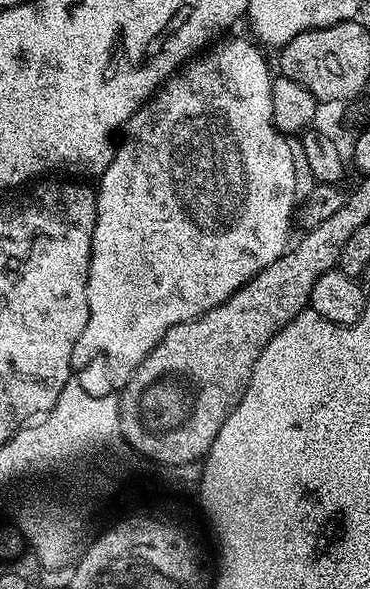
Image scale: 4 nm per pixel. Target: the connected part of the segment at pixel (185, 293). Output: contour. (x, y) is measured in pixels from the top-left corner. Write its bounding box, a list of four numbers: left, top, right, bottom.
[71,38,297,388]

